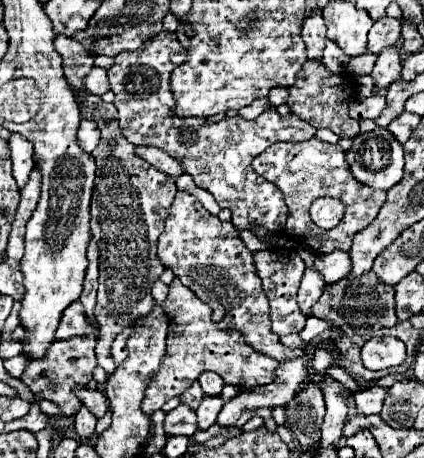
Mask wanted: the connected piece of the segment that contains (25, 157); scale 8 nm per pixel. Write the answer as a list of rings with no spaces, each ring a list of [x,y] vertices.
[[[12,134],[8,144],[10,144],[14,180],[16,180],[18,188],[22,188],[28,182],[30,170],[34,168],[34,150],[32,150],[32,144],[20,134]]]

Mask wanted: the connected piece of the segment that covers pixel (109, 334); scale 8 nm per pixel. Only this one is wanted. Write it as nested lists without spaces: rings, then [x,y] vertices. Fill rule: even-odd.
[[[88,92],[86,106],[82,106],[82,118],[94,118],[102,132],[100,146],[92,152],[96,160],[92,236],[98,238],[100,246],[100,286],[94,316],[100,324],[100,338],[96,346],[98,364],[110,374],[116,368],[116,362],[110,356],[110,344],[126,326],[154,308],[150,288],[164,272],[164,266],[156,256],[156,246],[176,194],[176,184],[168,174],[156,170],[148,162],[140,162],[134,154],[136,146],[126,142],[118,128],[118,112],[114,104],[106,104],[100,96]]]

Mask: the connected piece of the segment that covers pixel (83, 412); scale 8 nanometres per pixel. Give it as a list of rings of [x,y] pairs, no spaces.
[[[82,406],[74,416],[74,426],[76,426],[76,432],[80,438],[92,438],[94,428],[96,428],[96,418],[94,418],[94,414],[90,414],[90,410],[86,406]]]

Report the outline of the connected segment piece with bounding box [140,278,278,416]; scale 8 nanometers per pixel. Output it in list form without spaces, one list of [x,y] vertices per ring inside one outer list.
[[[176,278],[170,284],[168,298],[162,302],[162,310],[170,320],[166,354],[144,392],[144,400],[140,404],[144,414],[152,416],[152,412],[160,410],[166,400],[180,396],[186,388],[190,388],[192,382],[198,380],[198,376],[206,370],[220,374],[226,384],[234,384],[246,390],[266,386],[276,380],[278,362],[270,356],[258,354],[252,346],[246,344],[244,336],[238,330],[220,330],[212,320],[212,308],[202,302],[190,288],[182,286]]]

